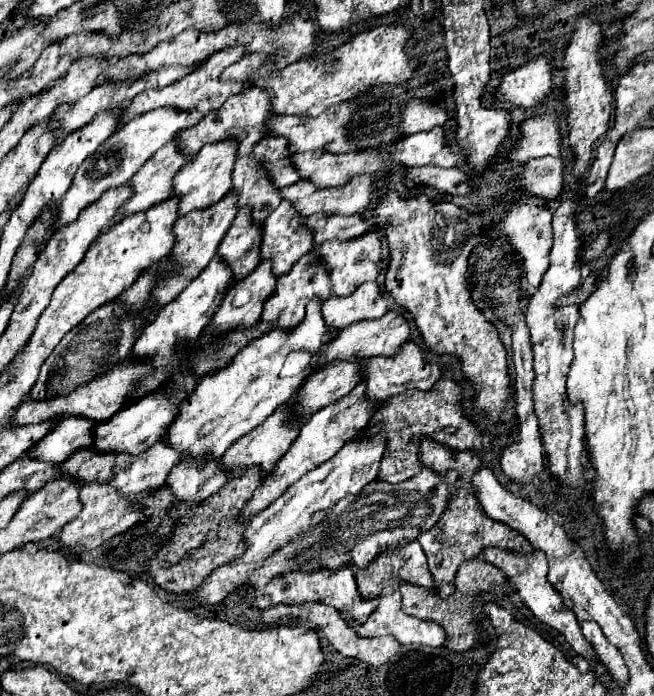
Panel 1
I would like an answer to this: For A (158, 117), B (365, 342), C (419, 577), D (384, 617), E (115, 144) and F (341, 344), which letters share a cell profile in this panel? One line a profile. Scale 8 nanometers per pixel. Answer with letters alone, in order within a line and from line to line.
A E
B F
C
D

